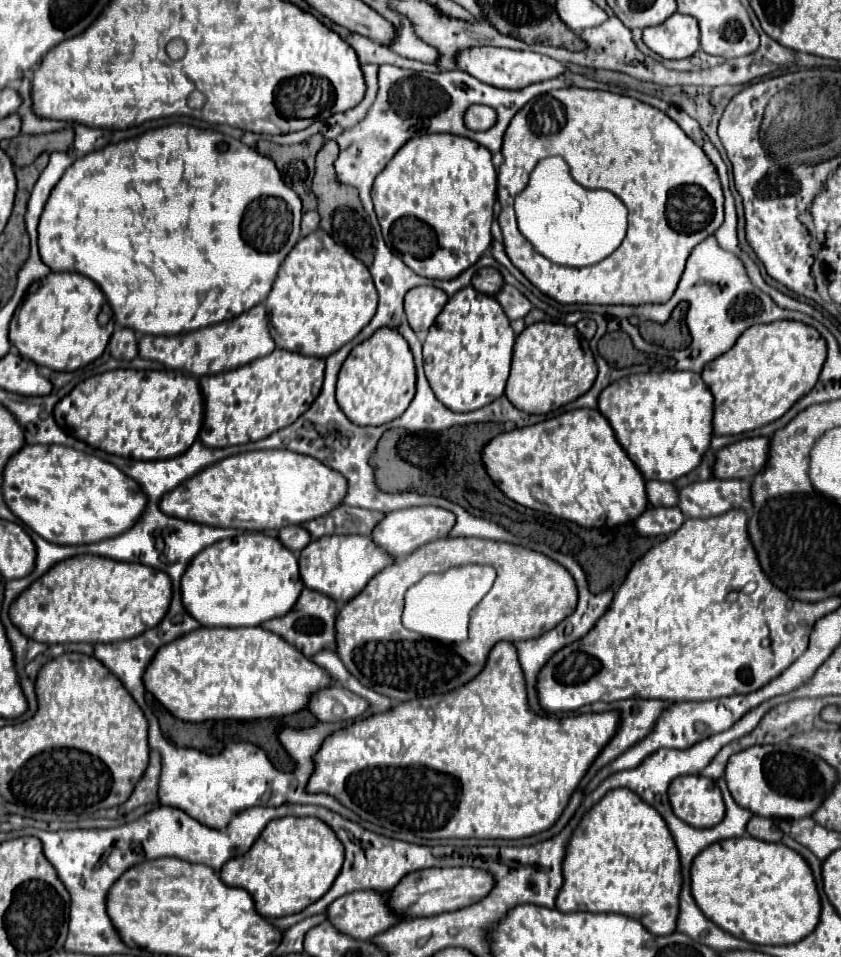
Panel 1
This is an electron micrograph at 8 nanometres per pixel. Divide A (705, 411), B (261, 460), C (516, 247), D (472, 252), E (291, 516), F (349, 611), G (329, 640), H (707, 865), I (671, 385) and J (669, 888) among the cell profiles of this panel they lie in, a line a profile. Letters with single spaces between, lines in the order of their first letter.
A I
B E
C
D
F
G
H
J

